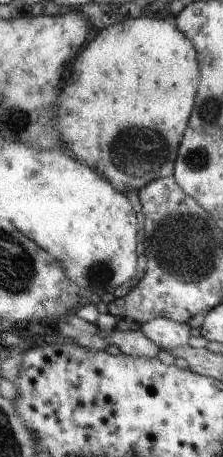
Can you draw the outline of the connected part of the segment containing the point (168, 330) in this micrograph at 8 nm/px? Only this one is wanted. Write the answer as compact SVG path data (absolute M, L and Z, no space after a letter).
M157 318L141 324L141 331L163 351L175 351L183 345L189 345L190 327L176 321Z

